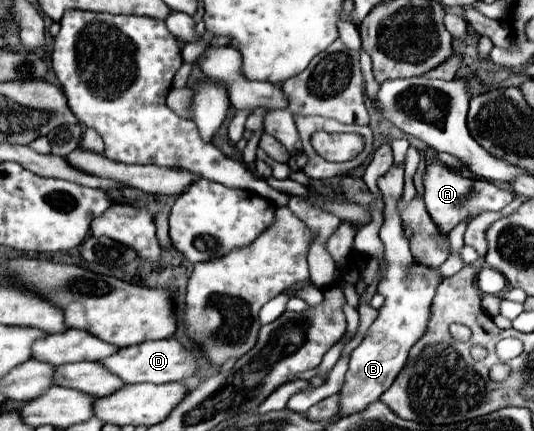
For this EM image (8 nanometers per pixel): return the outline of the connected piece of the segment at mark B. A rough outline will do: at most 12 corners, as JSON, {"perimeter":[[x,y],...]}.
{"perimeter":[[403,167],[385,197],[387,273],[377,321],[351,353],[341,415],[391,387],[427,331],[441,277],[417,263],[397,215]]}

